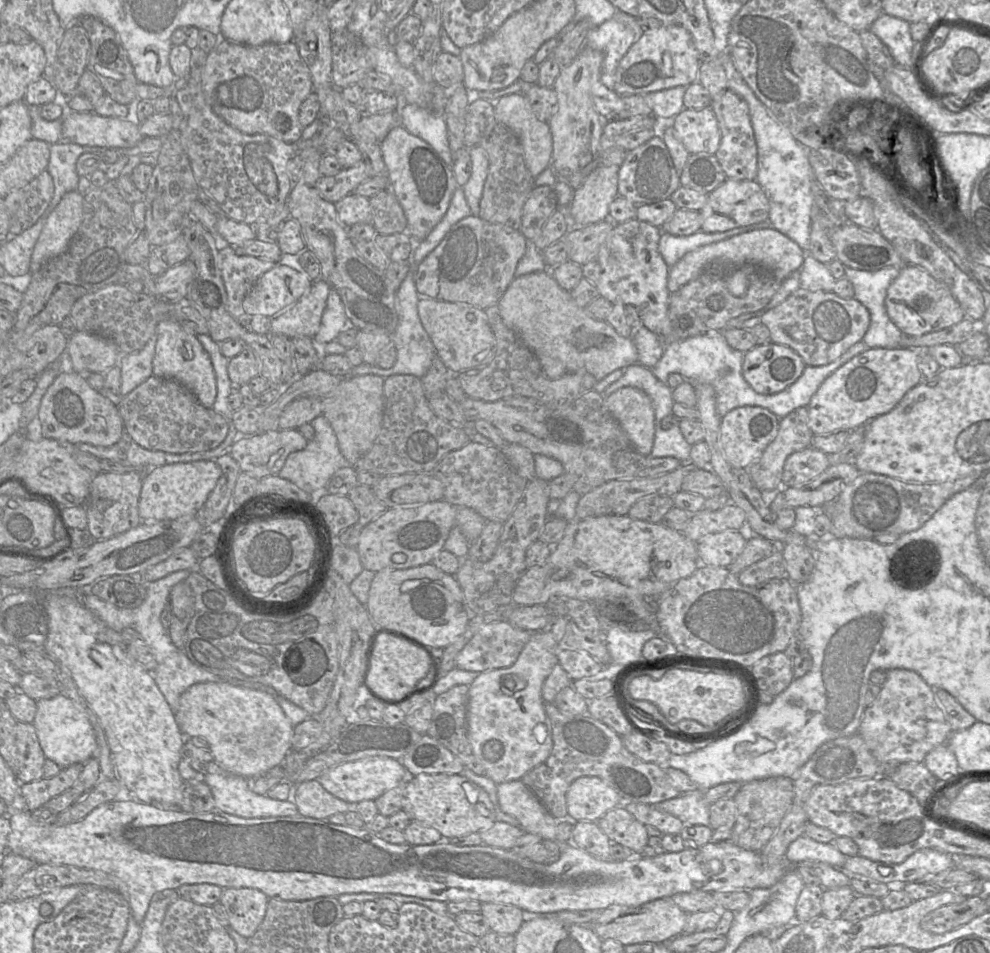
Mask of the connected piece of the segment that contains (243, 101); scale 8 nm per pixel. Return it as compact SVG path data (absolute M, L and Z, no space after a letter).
M220 39L207 55L201 84L213 112L237 130L269 135L291 144L302 139L299 108L314 86L294 42L251 46Z

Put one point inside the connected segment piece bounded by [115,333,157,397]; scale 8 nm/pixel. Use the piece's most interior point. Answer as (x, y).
(136, 367)

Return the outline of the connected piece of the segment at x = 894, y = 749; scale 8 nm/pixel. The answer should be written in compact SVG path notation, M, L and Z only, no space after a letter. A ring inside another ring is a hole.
M906 669L885 670L887 680L877 700L868 706L858 734L872 755L887 767L901 763L923 762L935 747L947 743L952 729L940 706L935 689L916 672Z

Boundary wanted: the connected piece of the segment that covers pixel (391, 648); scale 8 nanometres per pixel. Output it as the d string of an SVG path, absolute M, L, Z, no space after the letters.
M380 634L374 642L369 657L364 684L374 695L382 699L399 698L411 690L429 667L427 653L417 646L390 634Z

